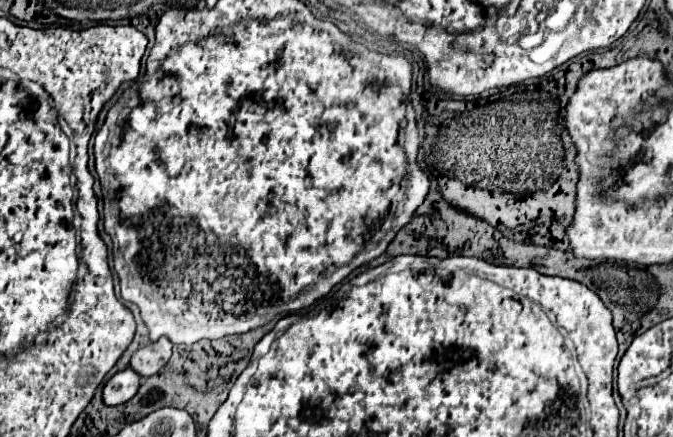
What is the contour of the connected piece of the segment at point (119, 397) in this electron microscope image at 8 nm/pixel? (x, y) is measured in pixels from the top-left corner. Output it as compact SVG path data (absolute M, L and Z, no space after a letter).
M131 368L117 372L113 378L107 380L107 384L103 388L103 404L117 406L117 404L129 402L139 390L139 380L141 380L141 376L137 376Z

